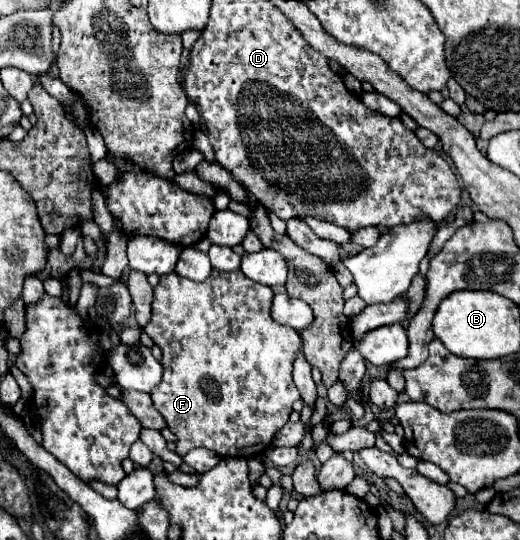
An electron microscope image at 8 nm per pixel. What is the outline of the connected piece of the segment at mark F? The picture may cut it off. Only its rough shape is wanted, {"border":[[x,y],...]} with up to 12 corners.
{"border":[[242,270],[154,288],[150,396],[176,452],[262,454],[294,328]]}

